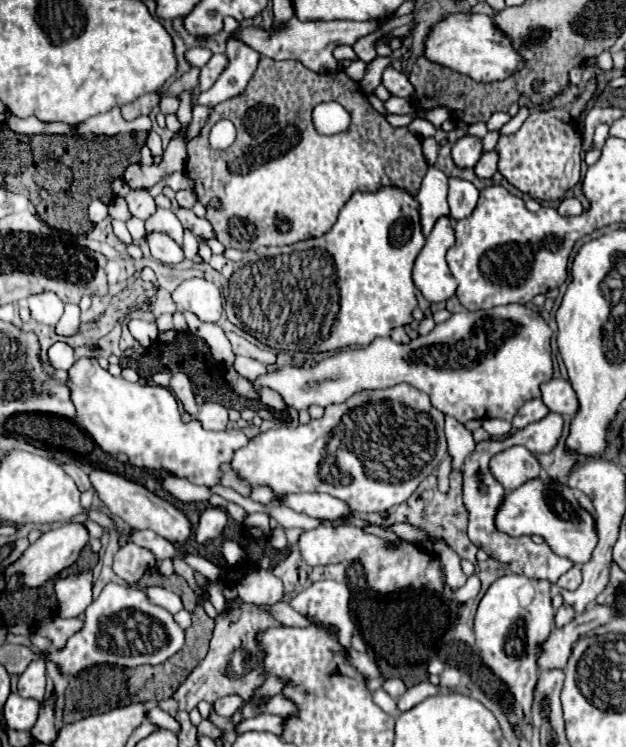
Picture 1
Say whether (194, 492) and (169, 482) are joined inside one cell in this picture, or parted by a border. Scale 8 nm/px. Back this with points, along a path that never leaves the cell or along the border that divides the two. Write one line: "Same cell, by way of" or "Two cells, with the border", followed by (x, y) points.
Same cell, by way of (182, 491)

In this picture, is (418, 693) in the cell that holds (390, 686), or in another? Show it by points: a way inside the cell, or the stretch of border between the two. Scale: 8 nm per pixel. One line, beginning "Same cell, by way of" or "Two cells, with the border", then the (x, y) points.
Two cells, with the border (397, 700), (406, 692), (407, 688)

